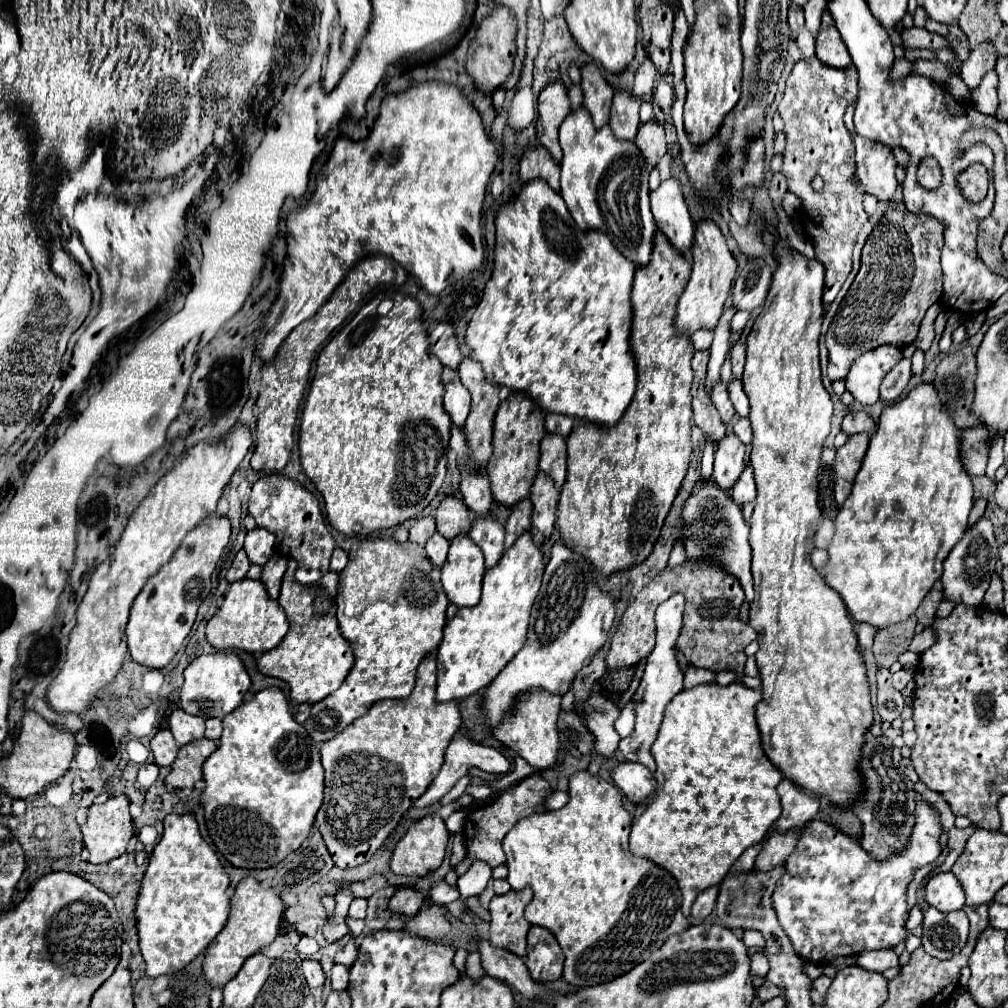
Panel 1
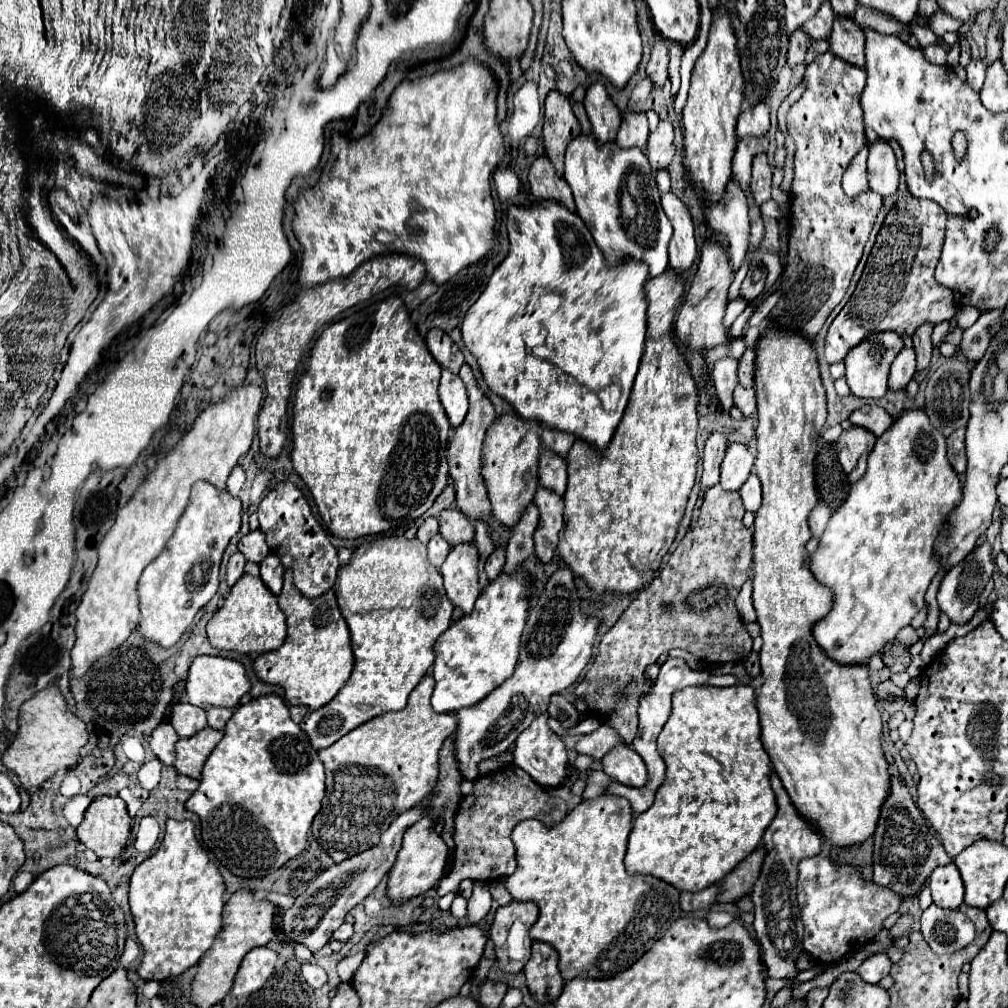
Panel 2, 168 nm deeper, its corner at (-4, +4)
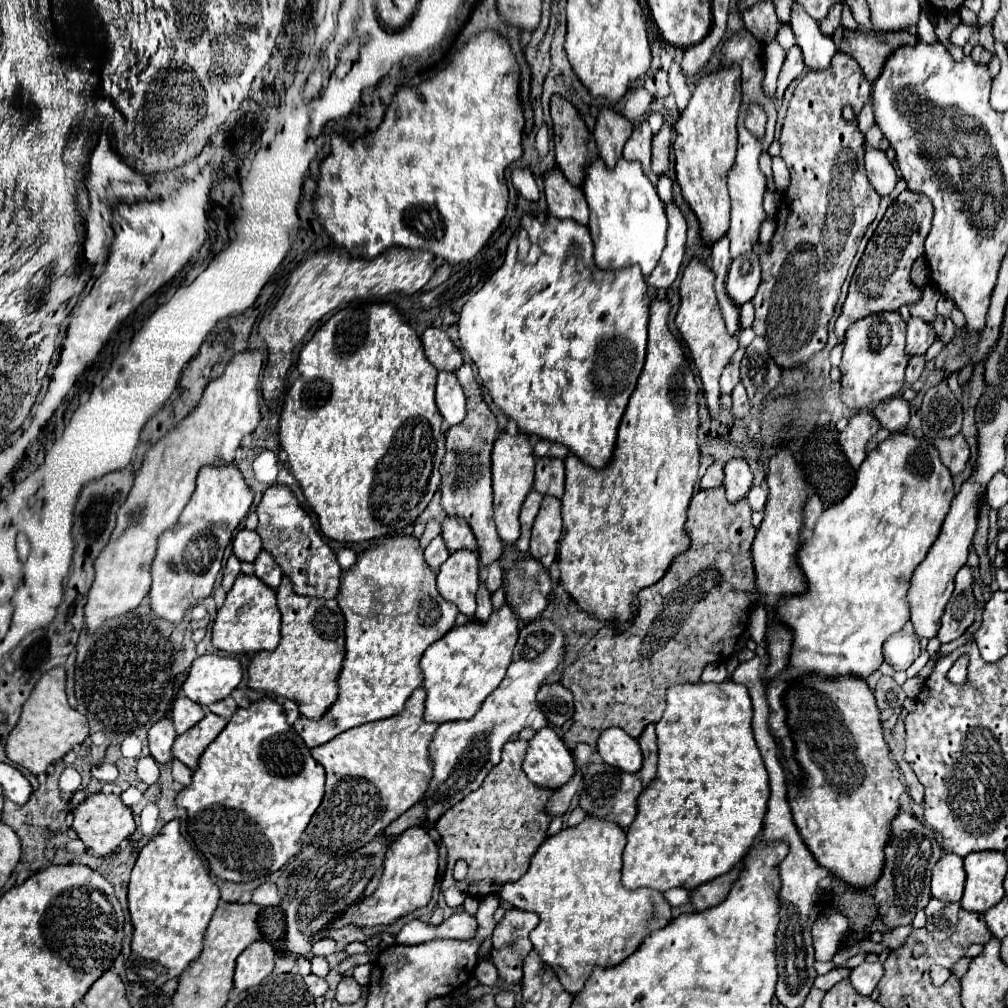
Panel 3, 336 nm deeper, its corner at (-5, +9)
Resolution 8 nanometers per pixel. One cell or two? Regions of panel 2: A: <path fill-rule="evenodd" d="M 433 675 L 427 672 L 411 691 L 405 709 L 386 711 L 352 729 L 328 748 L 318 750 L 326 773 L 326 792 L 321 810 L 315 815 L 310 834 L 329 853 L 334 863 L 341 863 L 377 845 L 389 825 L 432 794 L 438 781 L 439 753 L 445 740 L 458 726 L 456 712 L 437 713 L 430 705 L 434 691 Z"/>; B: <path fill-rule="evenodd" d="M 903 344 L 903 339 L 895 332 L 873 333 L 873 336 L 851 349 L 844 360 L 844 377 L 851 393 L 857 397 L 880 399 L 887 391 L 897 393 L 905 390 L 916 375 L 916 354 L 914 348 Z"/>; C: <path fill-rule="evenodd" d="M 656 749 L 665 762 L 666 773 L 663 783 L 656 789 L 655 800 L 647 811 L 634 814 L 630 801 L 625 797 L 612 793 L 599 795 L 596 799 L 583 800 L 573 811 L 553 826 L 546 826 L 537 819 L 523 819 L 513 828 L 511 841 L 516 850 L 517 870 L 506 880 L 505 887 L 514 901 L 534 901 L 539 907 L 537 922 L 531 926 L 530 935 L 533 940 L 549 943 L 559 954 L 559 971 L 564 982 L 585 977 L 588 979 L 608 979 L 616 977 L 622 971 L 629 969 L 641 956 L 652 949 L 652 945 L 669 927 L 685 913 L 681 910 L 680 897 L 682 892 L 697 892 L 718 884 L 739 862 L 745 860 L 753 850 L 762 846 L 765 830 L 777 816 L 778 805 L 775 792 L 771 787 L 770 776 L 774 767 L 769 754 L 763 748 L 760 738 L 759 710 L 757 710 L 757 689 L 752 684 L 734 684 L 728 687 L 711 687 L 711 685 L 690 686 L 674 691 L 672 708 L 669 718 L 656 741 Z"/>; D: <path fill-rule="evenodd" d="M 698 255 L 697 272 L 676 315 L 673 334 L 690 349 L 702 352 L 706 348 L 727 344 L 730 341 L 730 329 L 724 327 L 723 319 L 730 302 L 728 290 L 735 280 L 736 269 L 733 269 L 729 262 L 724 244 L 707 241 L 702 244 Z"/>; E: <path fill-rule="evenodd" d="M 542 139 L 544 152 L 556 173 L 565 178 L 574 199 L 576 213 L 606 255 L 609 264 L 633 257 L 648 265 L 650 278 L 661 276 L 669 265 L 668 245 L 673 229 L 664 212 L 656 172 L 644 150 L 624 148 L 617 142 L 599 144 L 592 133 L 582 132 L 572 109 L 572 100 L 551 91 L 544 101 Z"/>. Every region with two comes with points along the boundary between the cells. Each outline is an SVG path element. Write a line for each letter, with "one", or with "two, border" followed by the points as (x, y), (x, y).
A: one
B: two, border (905, 347), (894, 357), (889, 367), (887, 375), (888, 390)
C: two, border (635, 815), (624, 849), (625, 867), (630, 873), (652, 874), (682, 891)
D: one
E: two, border (581, 133), (577, 134), (566, 145), (563, 156), (562, 175)

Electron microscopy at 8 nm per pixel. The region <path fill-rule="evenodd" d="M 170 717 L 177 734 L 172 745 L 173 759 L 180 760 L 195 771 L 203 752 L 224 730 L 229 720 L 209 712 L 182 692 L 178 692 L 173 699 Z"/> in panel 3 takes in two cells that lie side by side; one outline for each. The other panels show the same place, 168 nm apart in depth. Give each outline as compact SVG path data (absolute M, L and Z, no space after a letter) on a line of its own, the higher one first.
M178 692L173 699L173 706L170 711L176 734L180 735L198 724L207 714L207 711L205 707L199 706L182 692Z
M207 711L207 714L198 724L177 735L174 745L172 745L173 759L180 760L190 770L197 770L203 752L224 730L228 722L229 720L226 720L226 718Z

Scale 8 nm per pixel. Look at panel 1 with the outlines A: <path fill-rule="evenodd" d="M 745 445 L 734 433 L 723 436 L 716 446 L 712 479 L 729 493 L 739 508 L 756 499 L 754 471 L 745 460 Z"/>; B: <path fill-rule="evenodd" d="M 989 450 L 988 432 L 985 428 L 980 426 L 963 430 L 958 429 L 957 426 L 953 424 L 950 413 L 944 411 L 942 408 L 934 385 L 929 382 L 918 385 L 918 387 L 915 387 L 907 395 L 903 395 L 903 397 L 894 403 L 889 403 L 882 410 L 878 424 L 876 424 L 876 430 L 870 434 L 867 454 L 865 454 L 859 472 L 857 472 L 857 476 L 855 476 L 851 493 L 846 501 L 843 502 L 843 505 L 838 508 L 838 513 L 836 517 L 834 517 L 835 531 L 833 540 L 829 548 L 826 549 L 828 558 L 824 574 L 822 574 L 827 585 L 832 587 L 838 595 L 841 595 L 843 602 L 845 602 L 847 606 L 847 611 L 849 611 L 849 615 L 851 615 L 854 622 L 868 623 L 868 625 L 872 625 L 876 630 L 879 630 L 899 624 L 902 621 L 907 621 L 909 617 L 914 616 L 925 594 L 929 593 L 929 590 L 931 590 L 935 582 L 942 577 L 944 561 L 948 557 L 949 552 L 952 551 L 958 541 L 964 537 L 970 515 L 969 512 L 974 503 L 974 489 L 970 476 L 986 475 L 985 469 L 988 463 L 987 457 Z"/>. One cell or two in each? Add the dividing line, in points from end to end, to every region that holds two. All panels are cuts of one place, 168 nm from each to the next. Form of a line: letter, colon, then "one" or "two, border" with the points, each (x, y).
A: two, border (747, 463), (729, 489), (729, 492)
B: two, border (962, 430), (959, 435), (958, 444), (959, 458), (961, 467), (969, 476)

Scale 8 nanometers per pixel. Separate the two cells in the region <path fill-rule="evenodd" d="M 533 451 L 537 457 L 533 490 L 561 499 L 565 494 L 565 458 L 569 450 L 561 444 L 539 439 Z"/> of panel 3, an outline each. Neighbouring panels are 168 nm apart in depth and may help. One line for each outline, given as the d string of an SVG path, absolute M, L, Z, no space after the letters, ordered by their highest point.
M539 439L533 448L535 457L539 458L559 458L562 461L565 461L565 458L568 457L569 450L554 442L548 442L548 440Z
M537 457L533 490L561 499L565 494L565 461Z

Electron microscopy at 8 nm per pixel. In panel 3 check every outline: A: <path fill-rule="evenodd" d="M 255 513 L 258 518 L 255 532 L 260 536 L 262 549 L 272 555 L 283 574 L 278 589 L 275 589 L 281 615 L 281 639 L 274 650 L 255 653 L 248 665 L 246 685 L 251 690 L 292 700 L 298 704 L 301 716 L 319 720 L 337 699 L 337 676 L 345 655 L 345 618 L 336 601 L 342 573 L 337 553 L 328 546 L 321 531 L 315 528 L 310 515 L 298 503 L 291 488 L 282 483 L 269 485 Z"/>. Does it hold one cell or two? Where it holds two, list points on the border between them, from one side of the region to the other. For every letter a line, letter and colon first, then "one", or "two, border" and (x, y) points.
A: two, border (283, 575), (289, 580), (292, 588), (299, 595), (335, 599)

